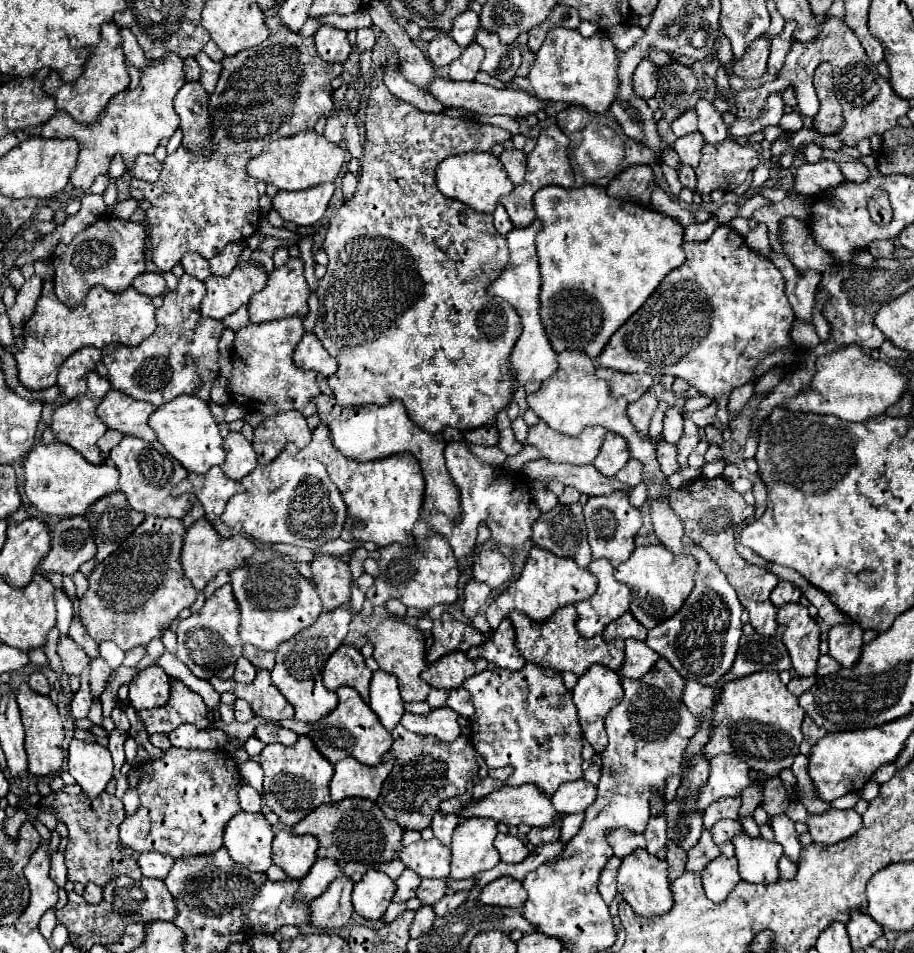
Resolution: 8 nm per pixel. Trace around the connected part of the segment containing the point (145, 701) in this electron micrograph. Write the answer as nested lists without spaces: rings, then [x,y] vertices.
[[[150,666],[140,670],[138,676],[130,682],[128,700],[138,712],[146,708],[158,708],[168,702],[170,696],[170,678],[160,666]]]

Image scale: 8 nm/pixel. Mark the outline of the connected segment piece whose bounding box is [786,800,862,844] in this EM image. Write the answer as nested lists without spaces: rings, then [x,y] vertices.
[[[790,802],[786,814],[794,822],[804,822],[816,844],[836,844],[854,836],[862,828],[862,816],[850,810],[826,810],[822,814],[810,814],[800,802]]]

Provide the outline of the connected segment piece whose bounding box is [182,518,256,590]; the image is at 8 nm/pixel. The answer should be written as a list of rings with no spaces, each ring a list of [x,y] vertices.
[[[200,518],[190,528],[186,528],[184,534],[184,546],[182,546],[182,568],[186,578],[192,582],[196,590],[202,590],[220,570],[236,570],[238,566],[244,566],[246,560],[256,550],[256,544],[246,536],[234,536],[234,540],[224,540],[212,524],[208,524],[206,518]]]

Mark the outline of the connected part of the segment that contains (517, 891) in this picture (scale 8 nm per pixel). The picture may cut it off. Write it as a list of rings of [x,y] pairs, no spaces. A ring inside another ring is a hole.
[[[504,876],[482,888],[480,902],[490,906],[502,906],[502,908],[522,908],[526,902],[526,892],[522,882]]]

